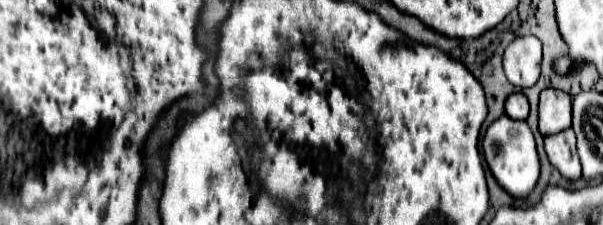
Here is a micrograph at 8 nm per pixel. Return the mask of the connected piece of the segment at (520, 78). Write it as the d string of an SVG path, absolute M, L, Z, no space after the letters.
M518 36L504 52L506 78L520 88L534 86L540 76L542 44L536 36Z

